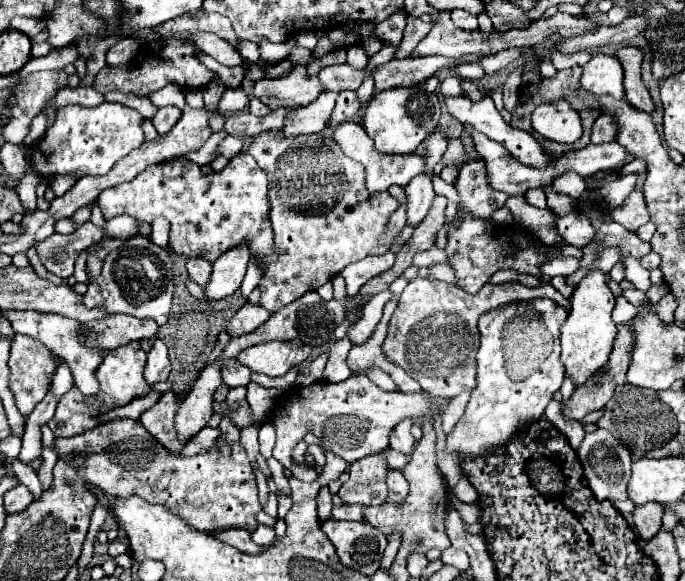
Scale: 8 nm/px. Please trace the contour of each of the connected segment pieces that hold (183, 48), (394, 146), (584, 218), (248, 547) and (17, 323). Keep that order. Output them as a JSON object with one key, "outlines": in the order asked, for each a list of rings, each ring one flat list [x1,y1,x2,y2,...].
{"outlines":[[[207,13,205,17,201,19,195,19,191,15,181,15,181,17,175,17,171,21,165,21,163,25,157,27,157,31,161,33,161,37,155,41,155,43,149,43,149,45,143,45,139,49,139,53,135,55,133,61,125,63,125,65,119,65,119,67,109,67,105,65,95,81,93,81,93,89,99,91,99,93,105,93,105,91,121,91,121,93,133,93,137,97,149,97,151,93,163,89,165,85,169,83,177,83,181,85,183,89,203,89,207,83,211,83,217,75,207,69,199,59,197,59,197,53,199,49,195,47,195,43,191,41,191,33,197,33,197,31,209,31,209,33,215,33,217,37,225,39,227,43,231,43,233,47,239,45,239,39,237,35,233,33,233,27,231,27,231,21,227,17,221,17,219,13]],[[395,87,377,93,365,113,363,127,381,153,415,153,419,143,437,129,441,115,439,97,419,87]],[[579,207,571,215,565,215,565,217,555,215,555,223,565,245,585,247,595,237,595,229,589,221,589,215]],[[227,529,219,531,219,533,213,533,213,535,221,541,225,541,225,543,229,543,231,547,235,547,239,551,245,551,245,553,251,553,251,555,259,553,263,549,263,547,259,547,251,541,251,533,245,529]],[[15,309,3,311,3,317,13,325,15,333,29,335,29,337,41,341,49,351,53,351,55,355,59,355,59,357,71,367,71,373,73,373,73,377,75,377,75,385,79,387,81,393,85,393,85,395,95,395,95,393,97,393,99,385,97,385,97,379,95,379,95,369,97,369,99,363,101,363,103,351,101,351,101,349,89,349,89,347,85,347,85,345,79,341,79,323,77,323,77,321,67,319,67,317,49,315,49,313,15,311]]]}

